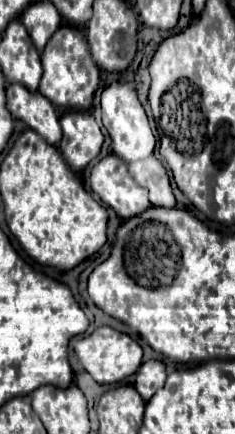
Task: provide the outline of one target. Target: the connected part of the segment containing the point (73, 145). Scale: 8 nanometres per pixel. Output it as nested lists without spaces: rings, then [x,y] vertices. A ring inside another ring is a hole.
[[[67,111],[61,117],[61,127],[63,139],[59,143],[59,151],[67,165],[79,173],[101,151],[103,133],[89,111]]]

